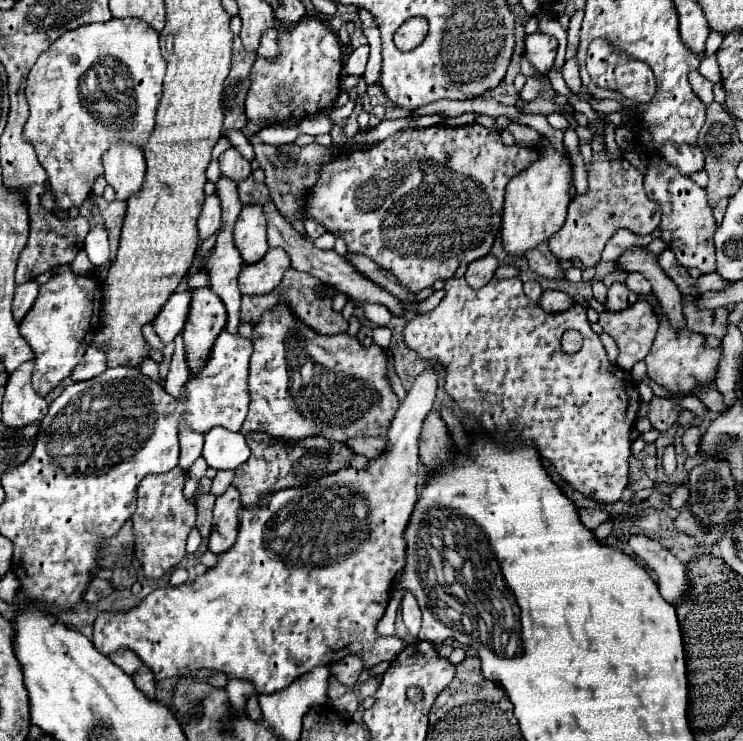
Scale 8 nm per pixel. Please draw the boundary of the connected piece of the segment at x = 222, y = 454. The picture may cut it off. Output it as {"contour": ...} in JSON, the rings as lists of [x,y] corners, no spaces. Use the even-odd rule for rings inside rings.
{"contour":[[[214,426],[206,434],[202,456],[210,468],[234,470],[248,460],[250,448],[240,432],[230,432],[222,426]]]}

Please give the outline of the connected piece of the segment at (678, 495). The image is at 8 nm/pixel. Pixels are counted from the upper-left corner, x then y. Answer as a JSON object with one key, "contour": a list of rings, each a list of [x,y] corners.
{"contour":[[[684,486],[670,490],[670,506],[676,508],[678,512],[686,508],[686,498],[688,498],[688,494],[686,494],[686,488]]]}

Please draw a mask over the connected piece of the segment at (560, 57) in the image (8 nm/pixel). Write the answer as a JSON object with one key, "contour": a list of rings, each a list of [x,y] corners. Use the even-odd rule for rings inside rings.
{"contour":[[[542,12],[539,15],[539,29],[542,33],[554,36],[558,40],[557,55],[554,62],[554,67],[559,69],[563,67],[566,59],[566,46],[567,46],[567,32],[560,24],[556,15],[551,13]]]}

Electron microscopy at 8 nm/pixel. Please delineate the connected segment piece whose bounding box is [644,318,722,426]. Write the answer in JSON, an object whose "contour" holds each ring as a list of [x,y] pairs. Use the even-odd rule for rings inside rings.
{"contour":[[[662,318],[658,334],[654,338],[654,344],[652,344],[652,350],[644,358],[644,362],[648,366],[648,376],[670,392],[670,400],[678,408],[678,424],[680,426],[692,426],[694,418],[696,418],[694,412],[680,408],[682,398],[694,396],[696,390],[712,386],[716,372],[718,372],[718,362],[720,362],[720,354],[722,354],[720,348],[704,348],[702,344],[704,344],[702,334],[694,334],[688,328],[676,332],[670,328],[668,320]]]}

